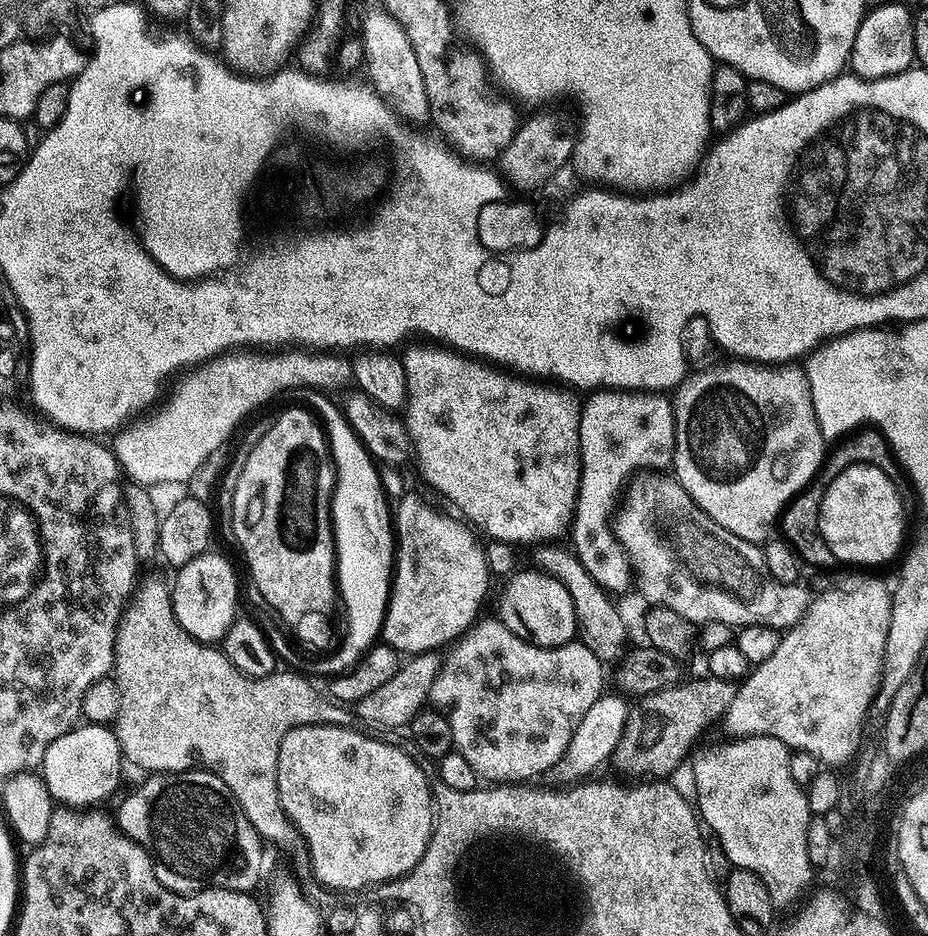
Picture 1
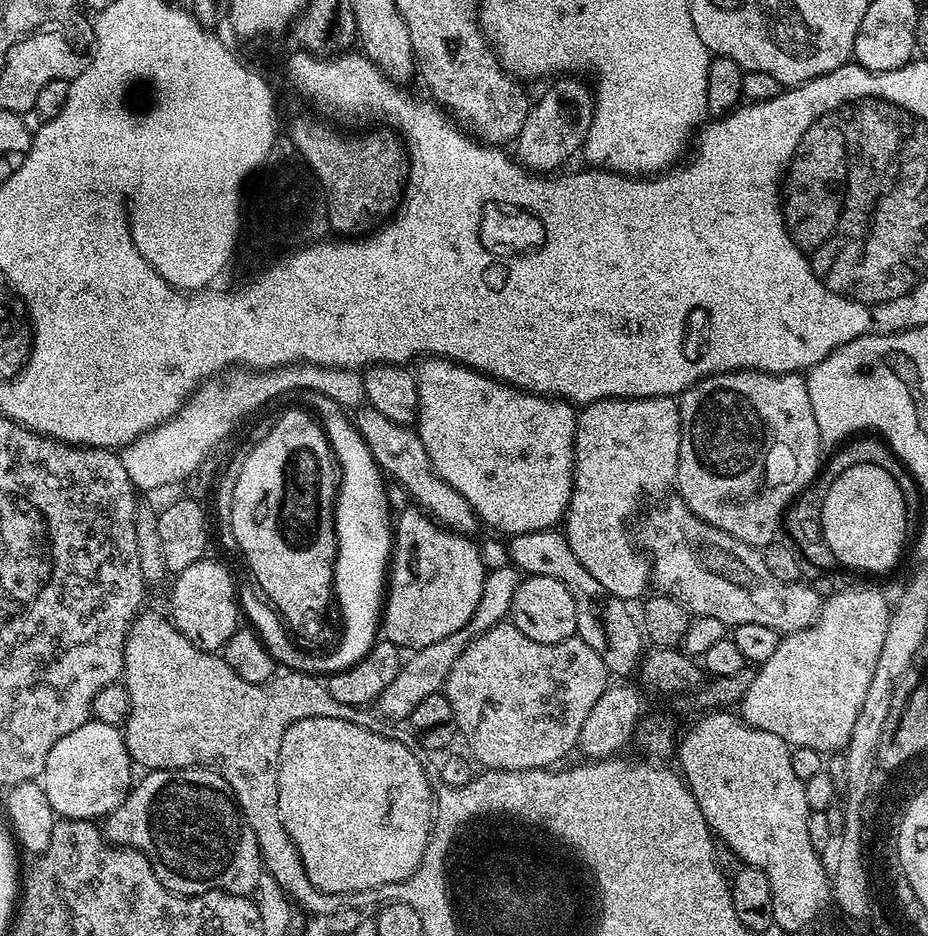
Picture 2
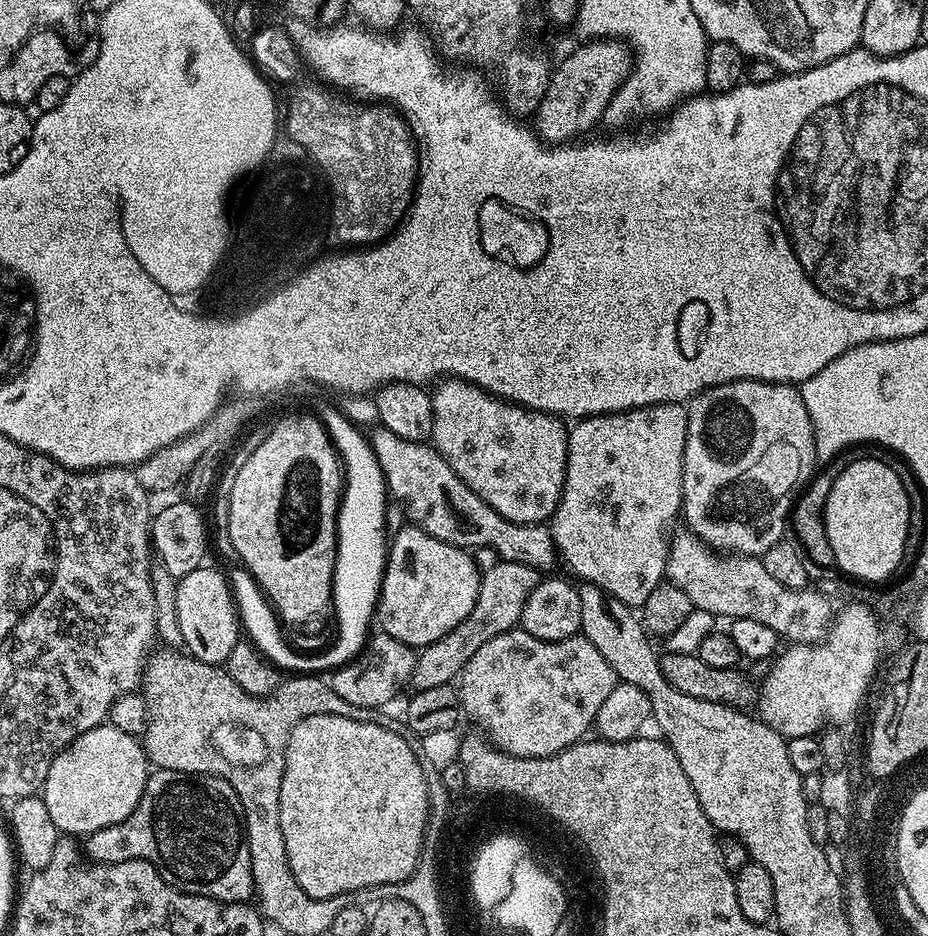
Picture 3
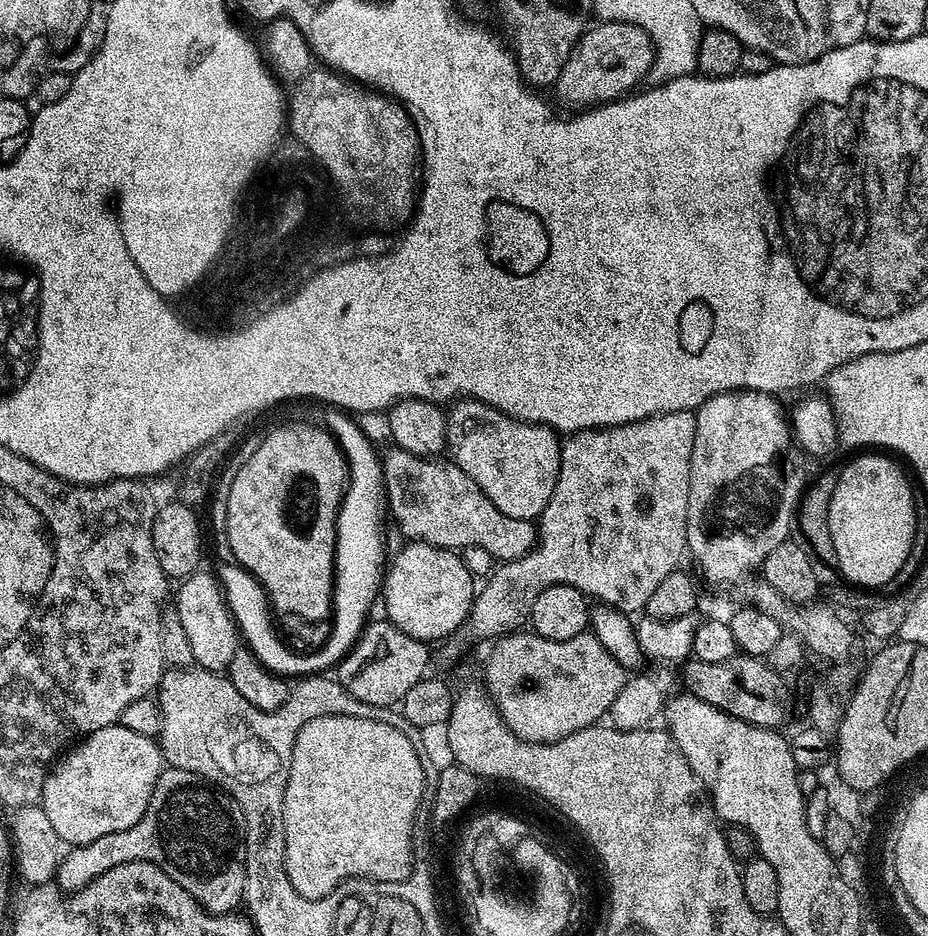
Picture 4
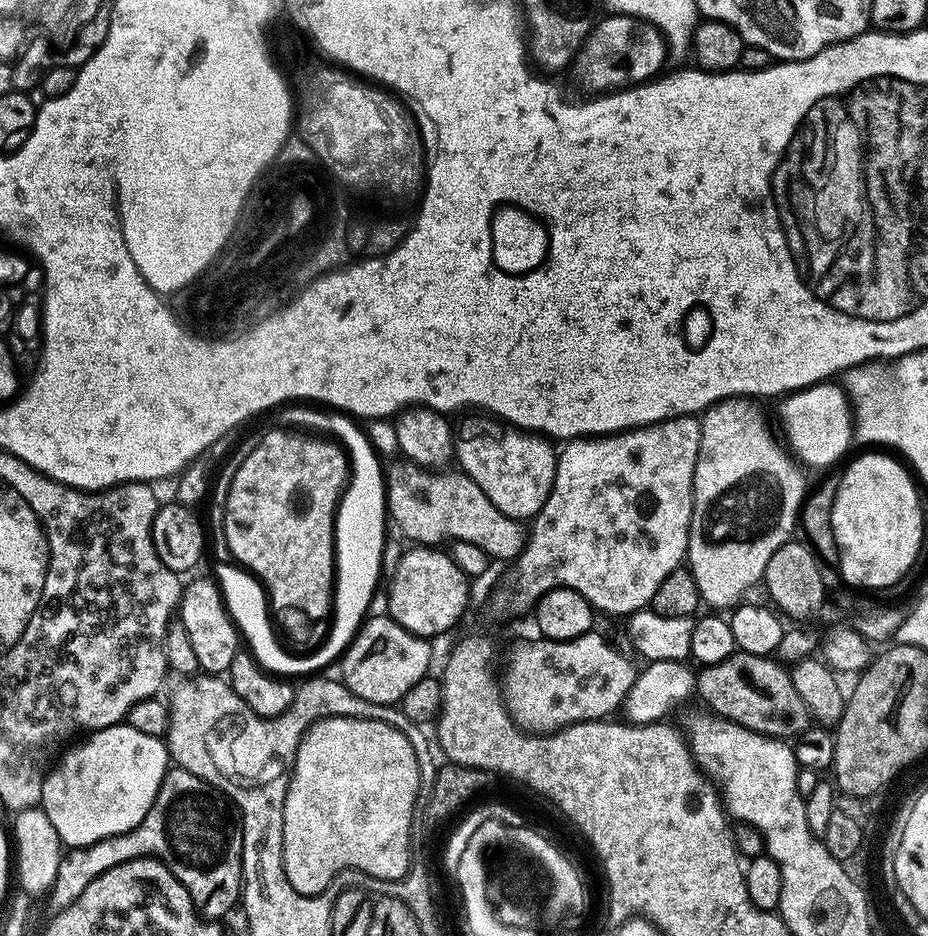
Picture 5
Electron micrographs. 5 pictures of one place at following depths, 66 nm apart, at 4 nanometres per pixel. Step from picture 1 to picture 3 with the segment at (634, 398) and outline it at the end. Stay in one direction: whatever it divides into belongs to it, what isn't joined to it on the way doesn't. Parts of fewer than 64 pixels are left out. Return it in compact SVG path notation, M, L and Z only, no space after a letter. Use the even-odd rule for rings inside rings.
M683 403L651 404L645 408L631 408L628 412L611 412L605 416L585 416L568 428L568 461L564 475L564 489L555 512L550 517L552 537L556 543L559 559L581 581L596 584L604 592L609 592L629 608L639 609L650 598L650 593L665 579L668 571L669 536L673 531L672 519L681 515L684 507L684 487L682 470L684 469L684 451L686 450L686 430L688 429L688 409Z

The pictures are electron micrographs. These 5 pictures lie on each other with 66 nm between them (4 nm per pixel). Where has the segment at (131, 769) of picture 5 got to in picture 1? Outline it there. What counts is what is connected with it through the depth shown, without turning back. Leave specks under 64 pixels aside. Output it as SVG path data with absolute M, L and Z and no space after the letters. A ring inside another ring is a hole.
M84 722L50 742L44 755L42 775L57 805L87 809L115 794L120 784L120 764L122 753L115 731L102 724Z

